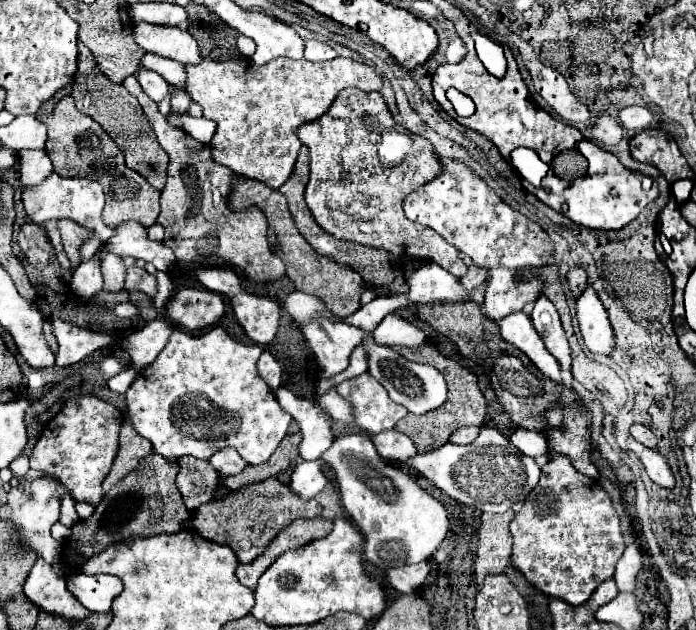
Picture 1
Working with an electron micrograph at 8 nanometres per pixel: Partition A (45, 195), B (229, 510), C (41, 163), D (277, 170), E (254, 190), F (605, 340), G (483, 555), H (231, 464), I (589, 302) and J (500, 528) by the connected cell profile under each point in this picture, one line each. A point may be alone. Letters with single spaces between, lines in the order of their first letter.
A
B
C
D
E
F I
G J
H

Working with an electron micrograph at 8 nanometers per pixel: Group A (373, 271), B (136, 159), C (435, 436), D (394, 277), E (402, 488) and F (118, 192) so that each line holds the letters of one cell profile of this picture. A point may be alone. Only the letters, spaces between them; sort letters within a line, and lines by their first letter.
A D
B
C
E
F

